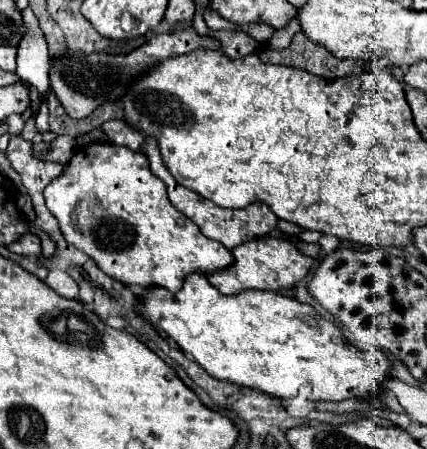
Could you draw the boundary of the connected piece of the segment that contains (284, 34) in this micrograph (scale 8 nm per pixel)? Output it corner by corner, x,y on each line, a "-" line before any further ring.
295,16
295,18
291,20
291,24
287,24
287,28
281,28
281,30
277,30
277,32
273,34
273,38
268,40
268,46
277,50
285,49
285,46
291,42
293,34
299,32
299,30
301,30
301,24
299,24
299,20
297,20
297,16

